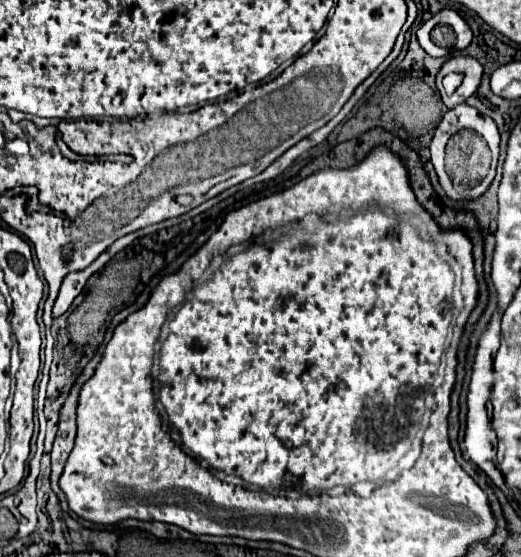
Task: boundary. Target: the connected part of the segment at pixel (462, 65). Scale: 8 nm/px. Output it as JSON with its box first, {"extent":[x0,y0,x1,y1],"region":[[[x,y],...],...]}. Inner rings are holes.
{"extent":[436,57,484,109],"region":[[[454,57],[454,59],[446,61],[446,63],[442,65],[442,69],[438,71],[438,75],[436,75],[436,87],[438,87],[440,95],[442,95],[444,105],[446,105],[448,109],[452,109],[452,107],[464,103],[470,95],[474,95],[476,89],[480,87],[482,71],[484,71],[482,65],[480,65],[474,57]],[[448,73],[460,73],[460,75],[464,77],[464,79],[462,79],[462,85],[456,89],[454,95],[446,95],[446,91],[444,91],[444,87],[442,87],[442,79],[444,79],[444,75],[448,75]]]}

